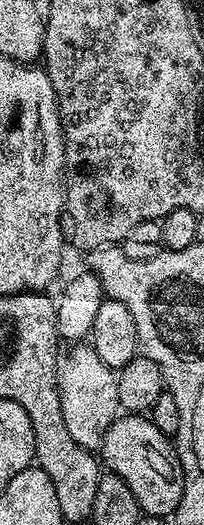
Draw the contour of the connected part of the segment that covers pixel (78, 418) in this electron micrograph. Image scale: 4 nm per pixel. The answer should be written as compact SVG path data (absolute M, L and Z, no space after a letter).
M78 343L64 359L61 360L57 368L57 387L59 389L59 401L62 405L62 417L66 424L67 435L74 438L78 445L89 451L99 450L101 441L104 440L105 431L109 428L120 408L118 404L118 378L115 370L106 365L96 353L94 353L91 344Z

